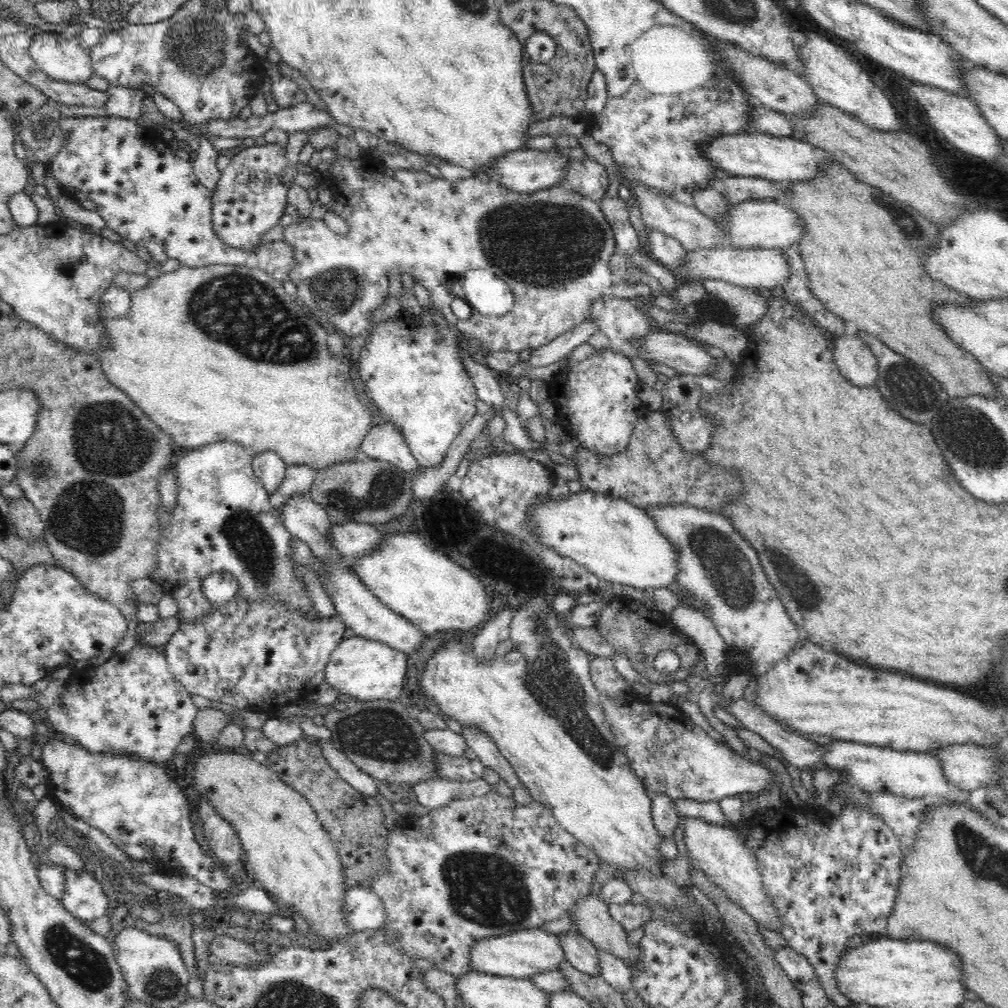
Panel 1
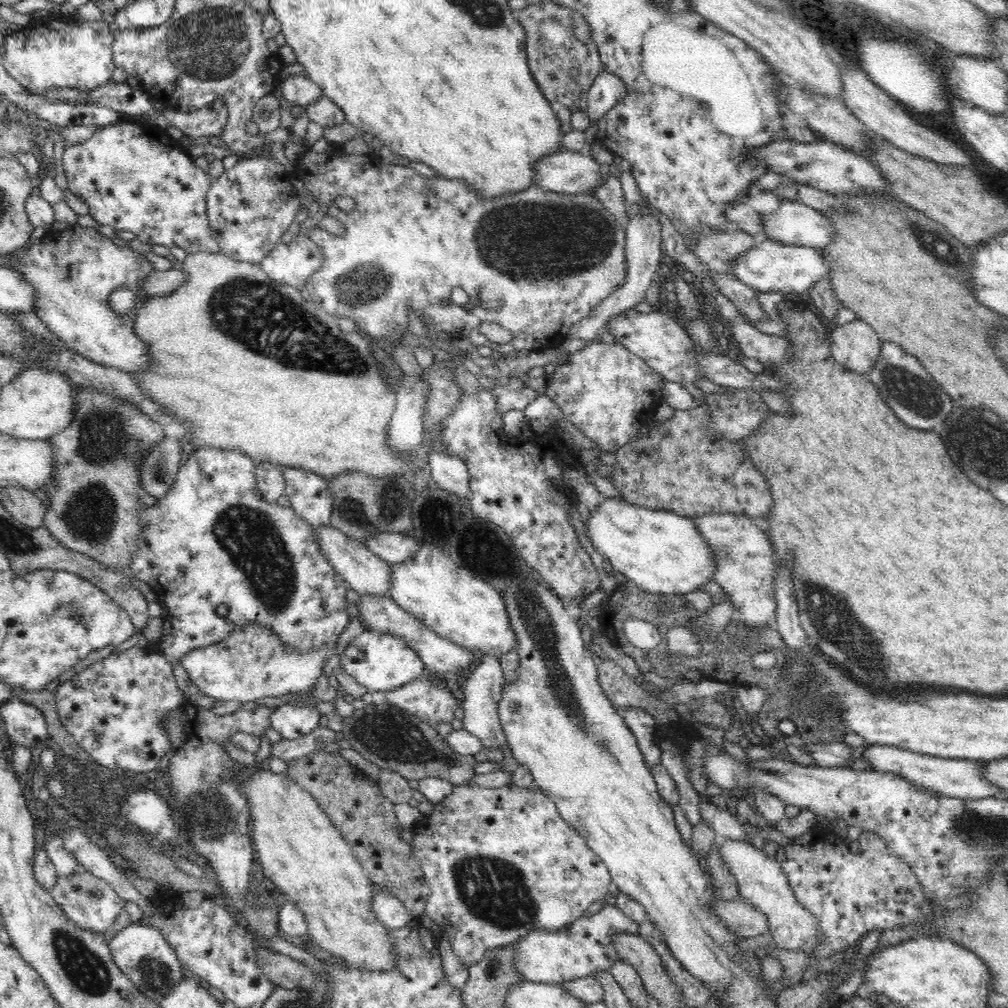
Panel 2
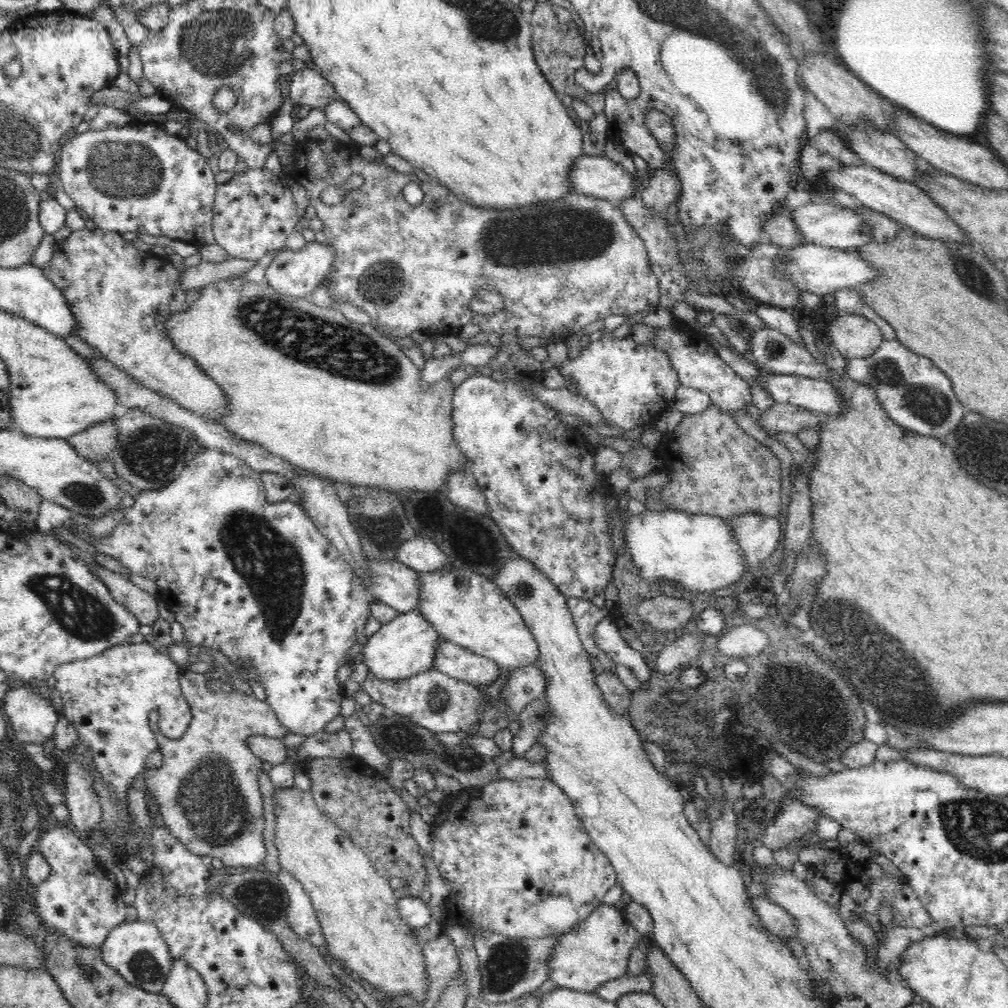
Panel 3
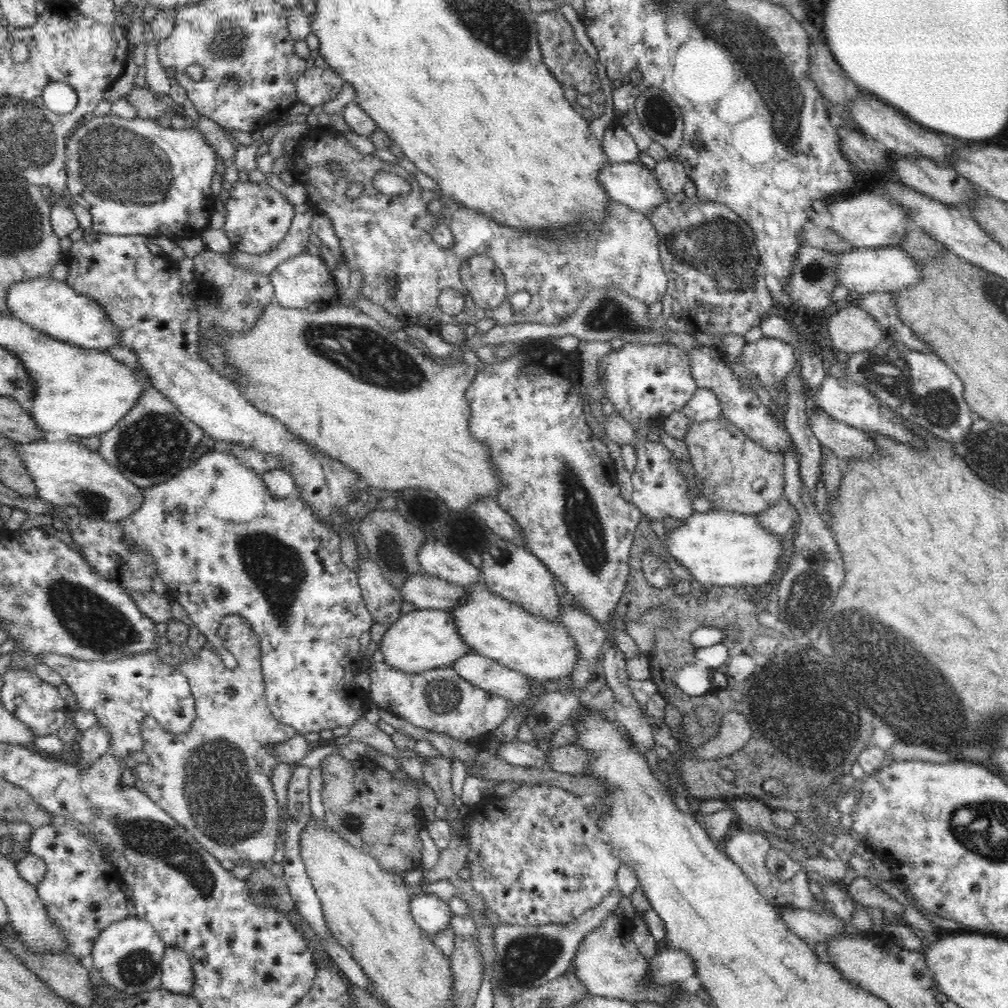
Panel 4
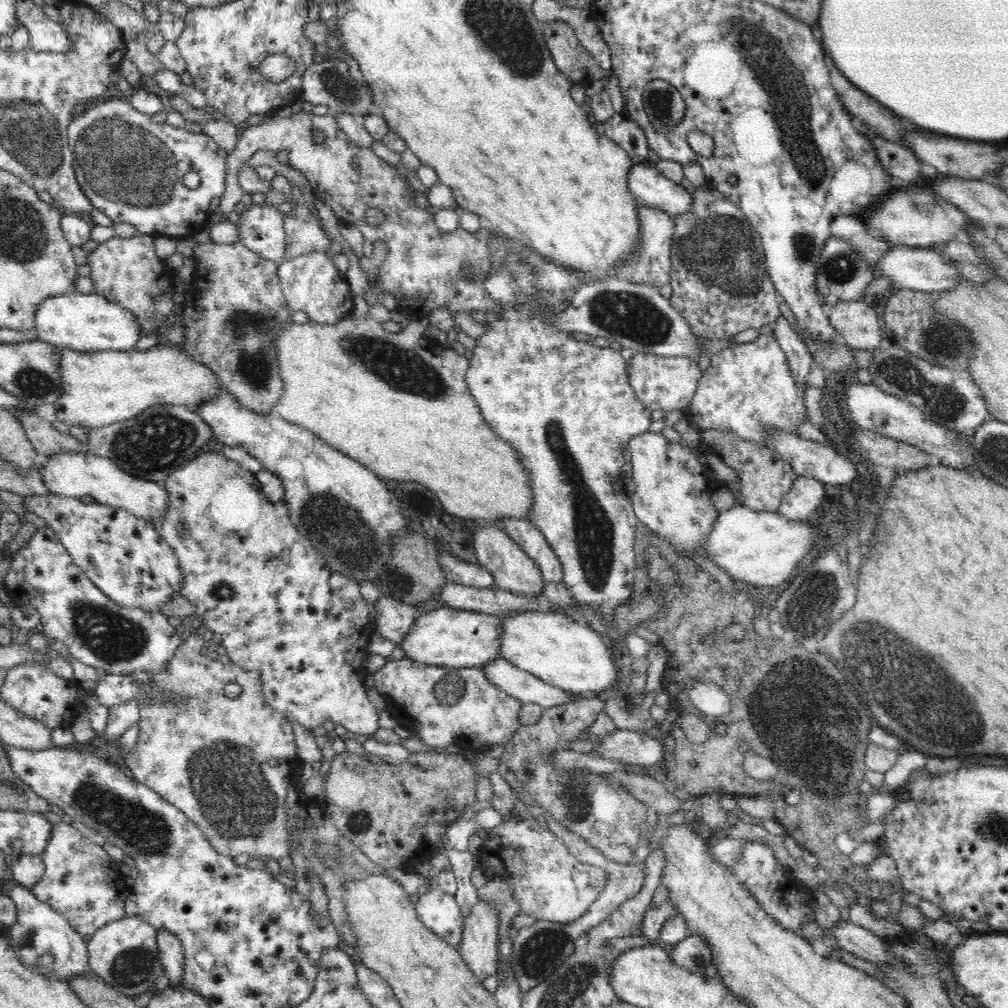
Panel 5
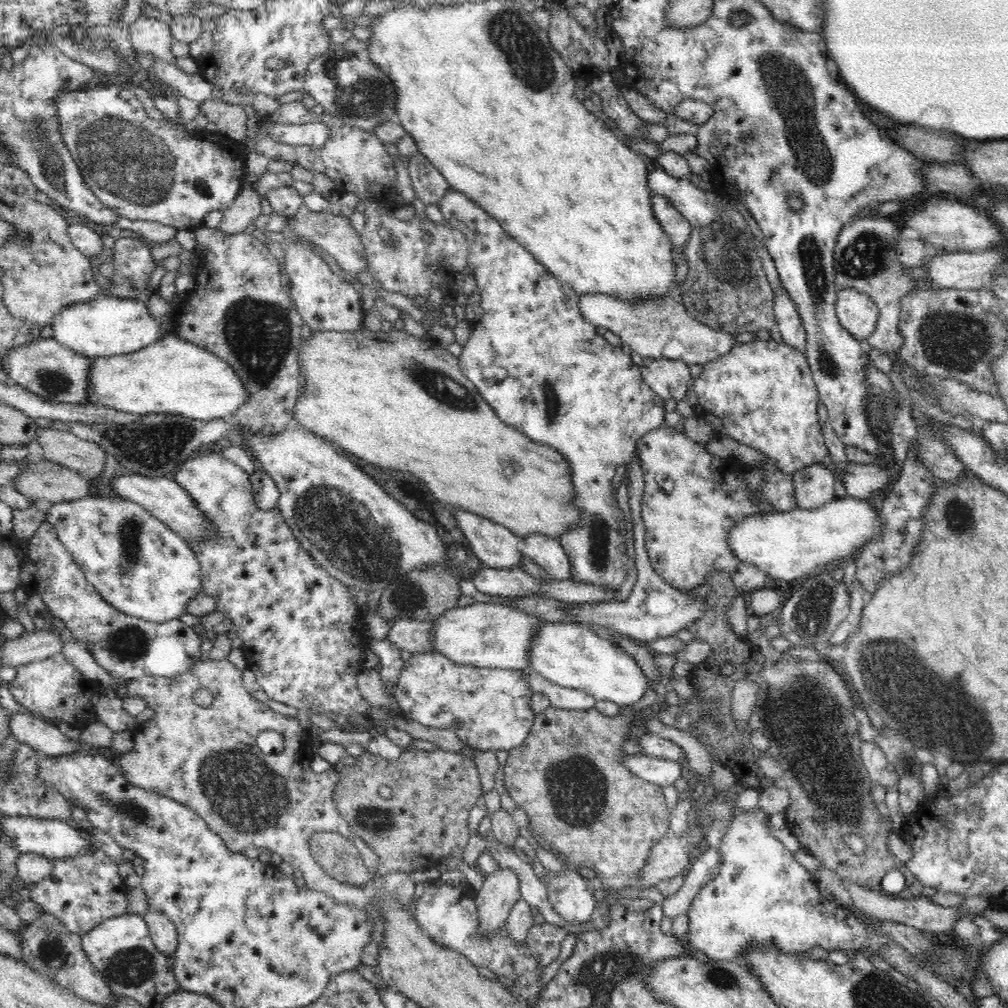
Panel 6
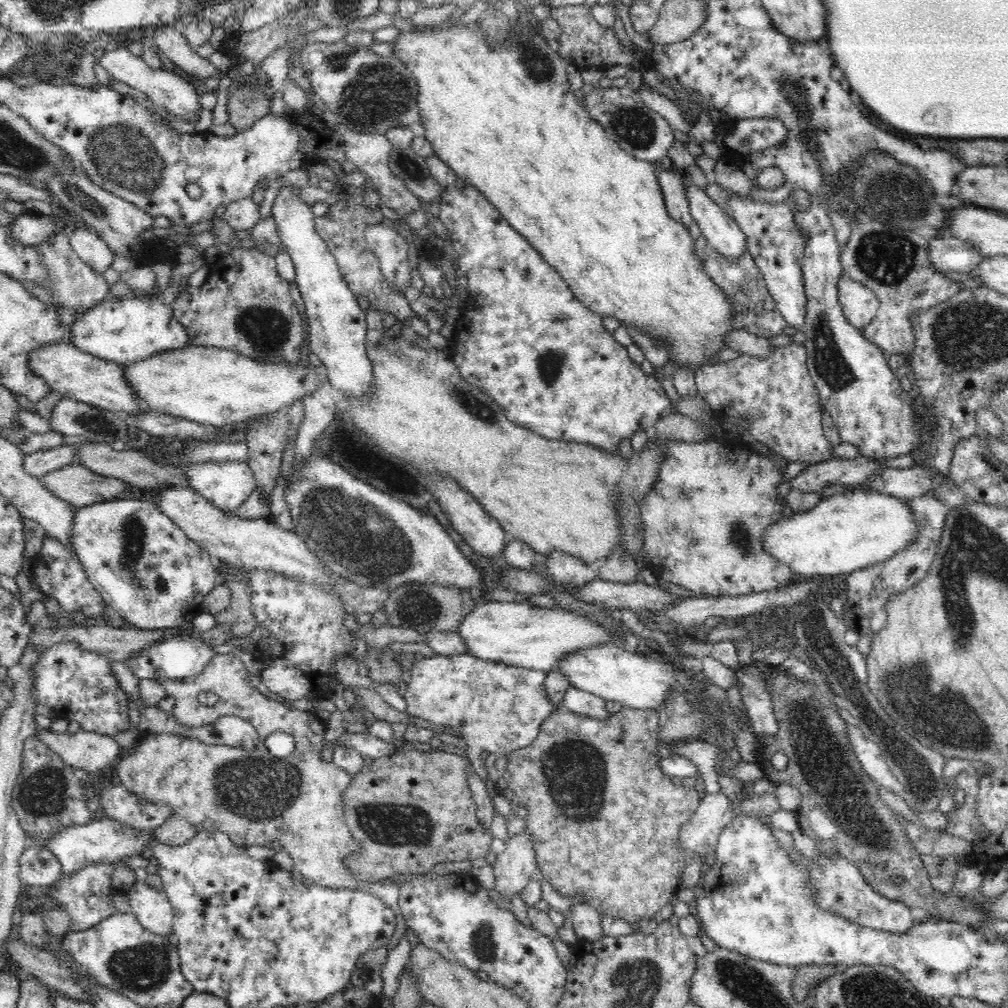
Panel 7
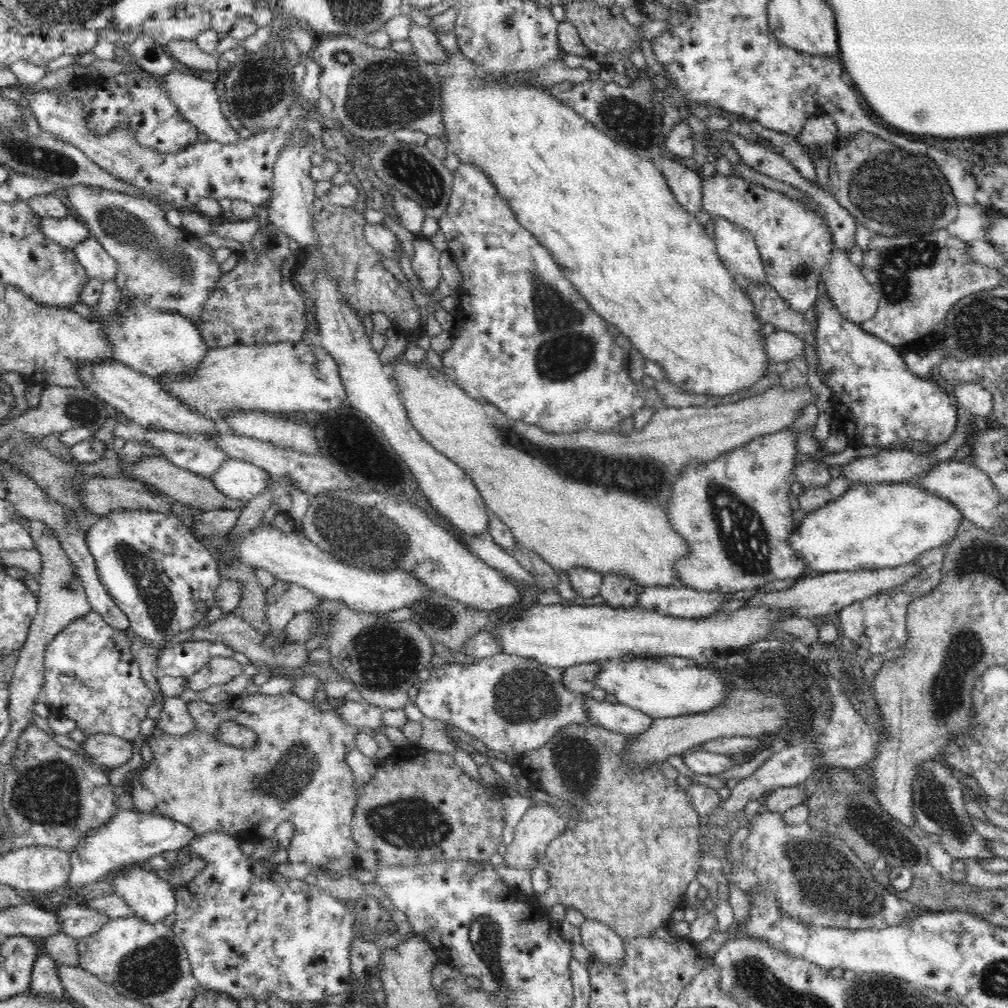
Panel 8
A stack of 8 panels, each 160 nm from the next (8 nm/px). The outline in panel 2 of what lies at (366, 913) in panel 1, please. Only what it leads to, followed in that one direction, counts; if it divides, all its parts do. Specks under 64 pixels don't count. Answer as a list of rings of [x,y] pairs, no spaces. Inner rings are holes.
[[[378,892],[371,900],[371,911],[374,916],[386,927],[399,929],[411,924],[412,916],[401,900],[386,892]]]

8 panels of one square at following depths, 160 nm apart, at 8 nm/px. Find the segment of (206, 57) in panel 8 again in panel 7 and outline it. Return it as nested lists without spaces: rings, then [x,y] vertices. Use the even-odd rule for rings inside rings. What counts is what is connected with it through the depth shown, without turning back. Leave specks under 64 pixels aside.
[[[172,25],[156,27],[151,33],[154,44],[162,50],[162,54],[174,65],[188,75],[207,80],[211,77],[221,78],[221,72],[206,58],[200,58],[190,47],[189,42],[182,36],[179,28]]]

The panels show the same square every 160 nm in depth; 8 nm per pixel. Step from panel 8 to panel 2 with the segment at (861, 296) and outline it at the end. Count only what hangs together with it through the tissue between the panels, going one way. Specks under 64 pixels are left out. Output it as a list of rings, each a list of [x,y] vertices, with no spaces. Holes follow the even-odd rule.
[[[864,321],[838,324],[830,336],[831,354],[840,365],[856,374],[868,374],[880,358],[881,340]]]

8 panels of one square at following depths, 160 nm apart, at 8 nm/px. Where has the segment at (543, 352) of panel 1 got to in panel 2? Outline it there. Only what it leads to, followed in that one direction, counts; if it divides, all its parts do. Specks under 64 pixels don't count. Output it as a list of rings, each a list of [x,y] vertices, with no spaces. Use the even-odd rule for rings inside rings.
[[[647,205],[639,215],[632,215],[625,222],[625,253],[627,262],[627,271],[624,284],[621,284],[614,292],[611,292],[598,306],[595,306],[586,318],[579,323],[573,324],[568,331],[567,338],[582,339],[592,341],[598,336],[598,330],[610,318],[623,313],[629,308],[635,308],[637,304],[646,299],[646,292],[650,290],[650,284],[654,282],[654,275],[658,270],[658,264],[663,258],[662,246],[663,238],[661,235],[660,221],[647,210]]]

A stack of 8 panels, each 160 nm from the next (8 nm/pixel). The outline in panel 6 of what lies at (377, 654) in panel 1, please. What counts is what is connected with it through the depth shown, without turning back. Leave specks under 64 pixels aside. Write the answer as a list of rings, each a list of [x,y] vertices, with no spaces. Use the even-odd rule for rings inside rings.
[[[488,602],[452,608],[432,622],[433,651],[443,654],[455,664],[521,672],[531,666],[527,655],[529,646],[535,630],[544,621],[539,616]]]

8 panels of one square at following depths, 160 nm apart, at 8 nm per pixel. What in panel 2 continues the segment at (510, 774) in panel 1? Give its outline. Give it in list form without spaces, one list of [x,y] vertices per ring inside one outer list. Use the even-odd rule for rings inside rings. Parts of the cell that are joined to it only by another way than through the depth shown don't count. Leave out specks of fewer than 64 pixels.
[[[484,653],[478,655],[476,666],[468,679],[462,681],[464,700],[462,702],[463,717],[461,718],[463,729],[480,739],[483,751],[492,748],[504,748],[507,740],[500,724],[498,703],[502,698],[503,685],[505,684],[504,672],[496,655]]]

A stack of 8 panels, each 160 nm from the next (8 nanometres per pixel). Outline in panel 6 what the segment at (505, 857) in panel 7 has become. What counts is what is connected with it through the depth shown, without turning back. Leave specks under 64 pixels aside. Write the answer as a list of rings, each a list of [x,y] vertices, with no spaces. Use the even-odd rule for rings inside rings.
[[[499,868],[487,874],[480,890],[474,893],[479,912],[479,934],[492,936],[511,917],[513,906],[520,899],[520,882],[511,868]]]

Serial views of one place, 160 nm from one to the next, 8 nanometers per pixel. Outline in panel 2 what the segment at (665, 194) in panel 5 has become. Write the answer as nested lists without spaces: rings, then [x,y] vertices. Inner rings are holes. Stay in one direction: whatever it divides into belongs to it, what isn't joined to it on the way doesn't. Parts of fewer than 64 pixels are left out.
[[[586,151],[551,152],[535,164],[533,171],[536,187],[568,195],[591,195],[606,176]]]

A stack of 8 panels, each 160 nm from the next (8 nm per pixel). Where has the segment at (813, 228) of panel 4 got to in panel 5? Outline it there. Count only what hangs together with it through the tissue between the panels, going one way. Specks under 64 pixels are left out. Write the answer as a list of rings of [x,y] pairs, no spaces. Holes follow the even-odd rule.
[[[838,215],[830,223],[832,236],[845,238],[861,256],[870,262],[877,261],[896,244],[881,239],[879,230],[872,231],[860,215]]]

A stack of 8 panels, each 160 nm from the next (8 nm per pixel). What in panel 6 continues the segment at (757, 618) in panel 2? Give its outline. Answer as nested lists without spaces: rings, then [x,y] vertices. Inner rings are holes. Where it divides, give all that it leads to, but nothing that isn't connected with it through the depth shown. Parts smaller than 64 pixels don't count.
[[[824,463],[801,468],[792,475],[798,508],[820,508],[836,498],[835,475]]]

